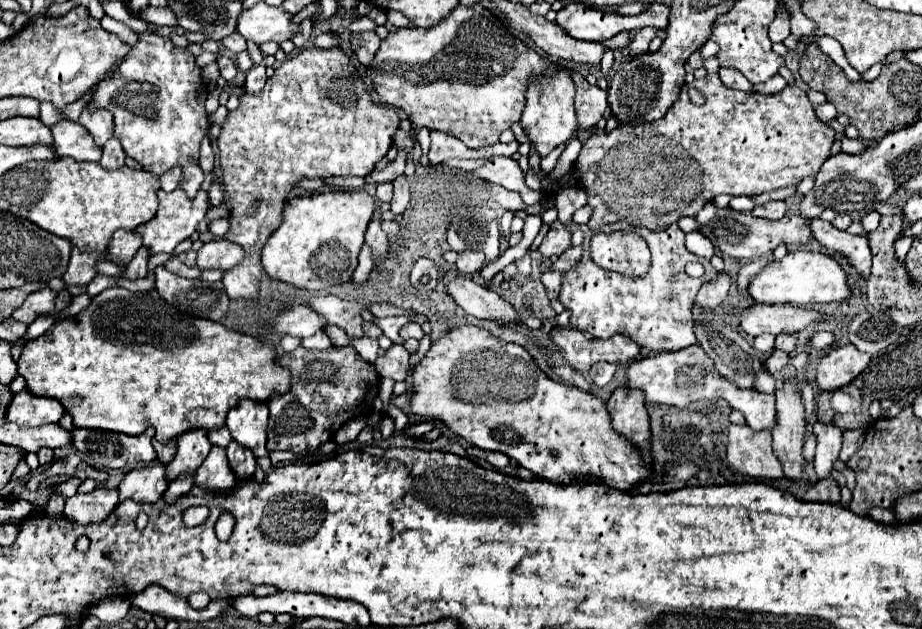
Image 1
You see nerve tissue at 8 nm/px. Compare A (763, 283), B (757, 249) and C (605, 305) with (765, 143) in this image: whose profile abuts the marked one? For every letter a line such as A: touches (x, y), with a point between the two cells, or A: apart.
A: apart
B: touches (685, 216)
C: touches (640, 226)

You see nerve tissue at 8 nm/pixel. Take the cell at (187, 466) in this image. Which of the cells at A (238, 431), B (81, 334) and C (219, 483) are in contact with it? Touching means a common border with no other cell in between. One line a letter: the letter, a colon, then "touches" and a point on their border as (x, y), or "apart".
A: apart
B: touches (193, 428)
C: touches (203, 460)

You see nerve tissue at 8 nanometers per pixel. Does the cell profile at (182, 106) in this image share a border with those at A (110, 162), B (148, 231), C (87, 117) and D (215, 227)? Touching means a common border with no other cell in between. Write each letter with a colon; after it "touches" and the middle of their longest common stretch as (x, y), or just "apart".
A: touches (122, 147)
B: touches (187, 195)
C: touches (102, 107)
D: apart

